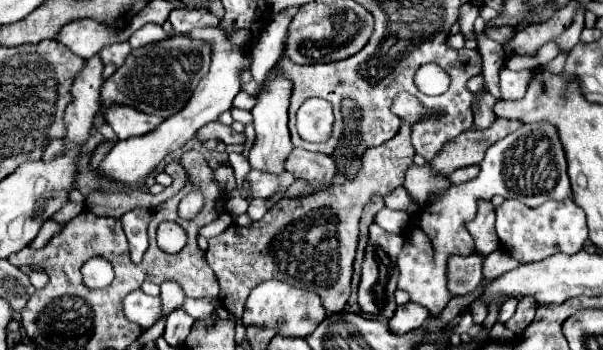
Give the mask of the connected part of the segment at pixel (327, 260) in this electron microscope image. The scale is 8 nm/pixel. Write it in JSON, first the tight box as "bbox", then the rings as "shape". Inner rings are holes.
{"bbox":[207,93,431,317],"shape":[[[399,93],[393,99],[391,111],[397,116],[403,116],[401,131],[393,139],[385,141],[383,145],[371,147],[371,149],[365,151],[363,169],[357,173],[357,177],[353,181],[333,185],[331,189],[327,189],[323,193],[315,193],[315,195],[309,195],[309,197],[303,197],[303,199],[293,199],[291,201],[291,199],[283,197],[271,211],[265,213],[265,219],[255,221],[249,227],[231,225],[225,233],[209,239],[207,263],[219,279],[219,287],[221,287],[219,301],[233,317],[243,315],[247,295],[251,293],[253,287],[257,287],[265,279],[281,279],[281,281],[293,283],[295,287],[315,291],[321,297],[321,301],[323,301],[323,305],[329,313],[343,313],[345,311],[345,305],[347,305],[349,295],[351,295],[351,277],[353,277],[353,263],[355,263],[357,241],[359,241],[361,211],[363,211],[365,203],[371,199],[371,195],[391,193],[397,185],[403,185],[405,171],[407,171],[409,165],[413,165],[413,155],[415,155],[415,149],[413,149],[411,137],[409,137],[411,125],[425,119],[427,111],[431,111],[431,109],[423,107],[417,101],[417,97],[413,97],[409,93]]]}

